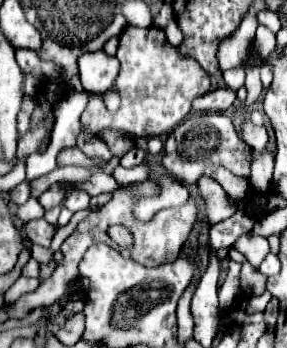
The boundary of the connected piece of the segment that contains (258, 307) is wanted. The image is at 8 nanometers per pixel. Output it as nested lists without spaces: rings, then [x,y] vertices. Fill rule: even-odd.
[[[265,291],[265,293],[261,293],[261,295],[255,295],[255,297],[251,297],[251,299],[249,299],[249,307],[247,307],[247,313],[265,311],[265,307],[267,307],[269,299],[271,299],[271,295],[269,295],[267,291]]]

